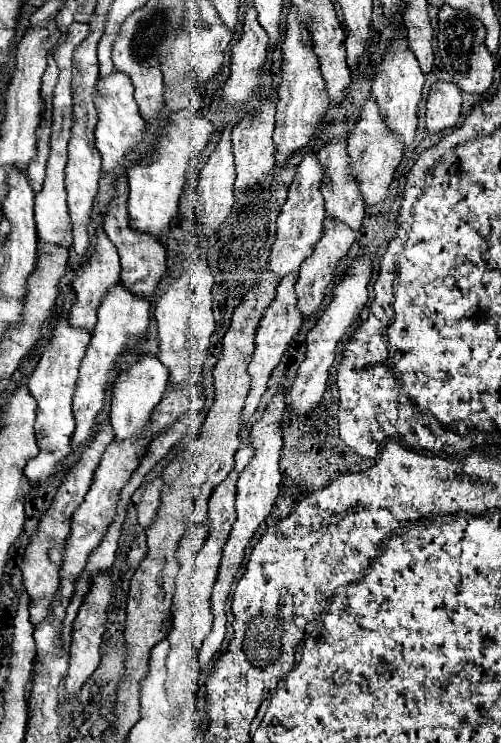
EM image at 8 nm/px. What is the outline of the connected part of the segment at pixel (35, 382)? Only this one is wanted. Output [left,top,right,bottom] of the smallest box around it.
[23,293,91,489]

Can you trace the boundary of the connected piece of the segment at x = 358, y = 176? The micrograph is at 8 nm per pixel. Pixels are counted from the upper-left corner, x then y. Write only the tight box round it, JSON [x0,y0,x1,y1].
[347,99,403,207]

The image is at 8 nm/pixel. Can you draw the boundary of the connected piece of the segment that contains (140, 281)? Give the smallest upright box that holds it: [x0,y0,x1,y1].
[103,179,167,301]

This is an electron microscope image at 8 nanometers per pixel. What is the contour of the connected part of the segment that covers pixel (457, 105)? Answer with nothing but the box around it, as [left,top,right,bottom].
[425,81,461,133]

